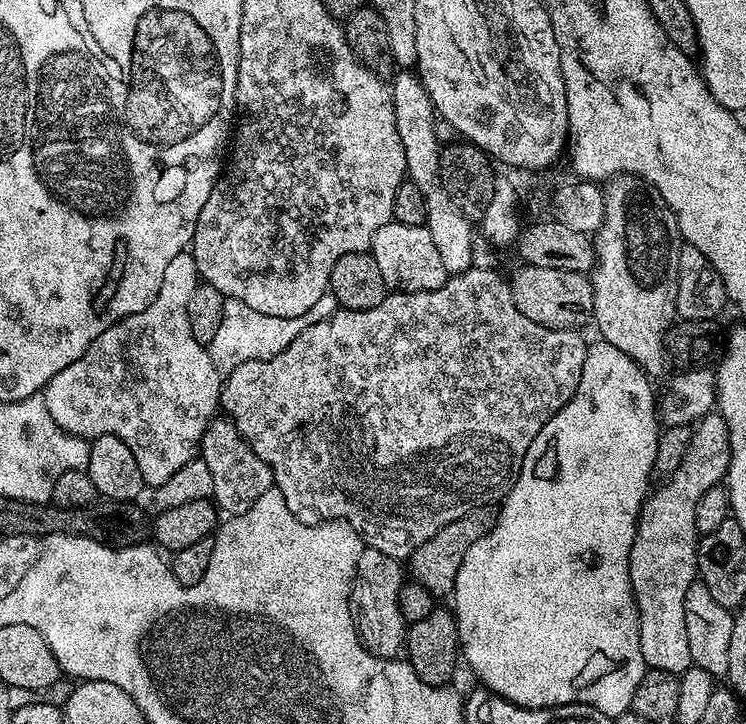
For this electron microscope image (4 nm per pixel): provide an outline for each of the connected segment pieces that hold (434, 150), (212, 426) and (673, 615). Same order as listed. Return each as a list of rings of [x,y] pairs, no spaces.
[[[412,70],[397,71],[391,77],[390,87],[394,102],[394,118],[398,126],[398,138],[402,138],[402,150],[406,150],[406,166],[408,167],[406,176],[407,179],[414,182],[414,186],[418,186],[418,190],[422,190],[422,198],[426,202],[426,218],[423,225],[430,230],[430,238],[434,238],[434,247],[438,249],[438,254],[442,257],[442,266],[446,266],[446,270],[450,274],[465,272],[474,264],[474,260],[472,260],[472,228],[474,232],[474,224],[473,221],[465,218],[462,210],[458,210],[458,206],[454,206],[454,202],[450,202],[450,194],[446,194],[446,190],[442,186],[440,177],[442,140],[436,137],[436,120],[438,124],[438,118],[434,113],[432,100],[424,88],[424,83],[420,81],[419,75]]]
[[[227,418],[209,420],[204,436],[200,439],[198,456],[206,462],[214,482],[211,499],[217,509],[228,516],[237,516],[250,510],[250,506],[254,506],[254,502],[258,502],[258,498],[262,498],[266,490],[274,487],[270,466],[266,466],[266,462],[262,462],[258,454],[254,454],[252,447]]]
[[[713,410],[707,416],[696,421],[692,428],[692,437],[686,448],[681,465],[663,482],[661,488],[653,487],[644,498],[640,517],[636,520],[634,546],[630,546],[630,586],[638,606],[640,619],[640,645],[642,658],[648,668],[666,670],[677,674],[693,667],[690,658],[690,642],[686,638],[686,590],[697,583],[696,545],[698,533],[695,526],[695,507],[706,490],[719,485],[727,477],[730,466],[730,438],[726,422],[720,413]]]

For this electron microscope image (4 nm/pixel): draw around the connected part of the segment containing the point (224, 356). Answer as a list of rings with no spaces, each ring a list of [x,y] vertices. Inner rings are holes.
[[[325,294],[318,298],[318,302],[314,302],[314,306],[310,306],[310,310],[306,310],[306,314],[298,318],[274,318],[270,314],[258,314],[258,310],[250,310],[246,302],[225,299],[222,326],[218,326],[218,334],[214,334],[214,338],[206,347],[216,369],[221,374],[227,374],[242,366],[242,362],[274,358],[274,354],[286,350],[286,346],[290,346],[290,342],[294,342],[294,338],[298,338],[298,334],[302,334],[306,326],[326,319],[337,311],[337,308],[335,298]]]

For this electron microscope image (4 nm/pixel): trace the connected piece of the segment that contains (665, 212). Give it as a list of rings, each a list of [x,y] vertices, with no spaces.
[[[613,176],[602,189],[605,216],[600,228],[594,233],[596,263],[590,273],[594,290],[592,320],[600,331],[599,339],[605,340],[610,346],[618,346],[622,354],[638,362],[649,378],[657,378],[664,372],[664,363],[669,363],[666,337],[677,319],[678,254],[682,243],[678,222],[663,198],[636,176]]]

